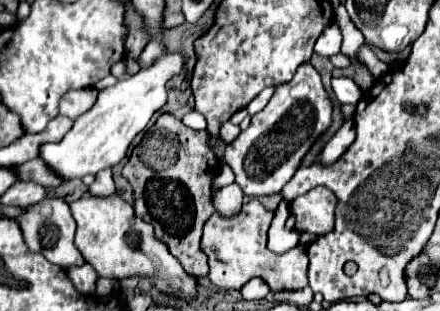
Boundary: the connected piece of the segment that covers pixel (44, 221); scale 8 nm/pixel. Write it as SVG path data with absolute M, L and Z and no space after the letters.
M45 198L43 202L25 208L25 212L17 218L21 232L25 236L25 244L33 250L33 252L41 252L51 264L57 264L61 268L69 268L69 266L81 266L85 264L83 256L79 254L79 250L75 248L73 236L75 236L75 220L69 212L69 204L61 198Z

